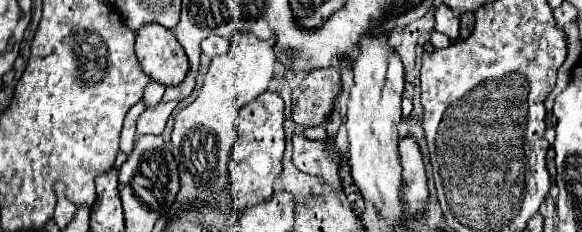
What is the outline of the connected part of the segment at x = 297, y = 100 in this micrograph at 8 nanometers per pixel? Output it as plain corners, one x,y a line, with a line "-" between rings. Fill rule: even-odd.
318,68
308,72
292,90
292,120
302,126
320,126
334,108
342,90
340,70

